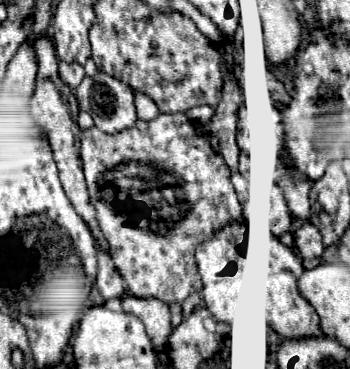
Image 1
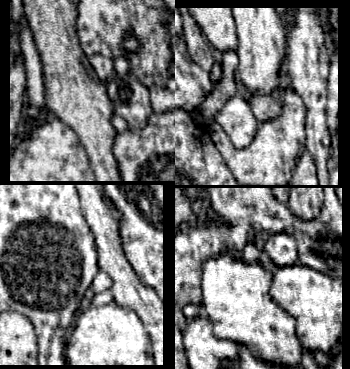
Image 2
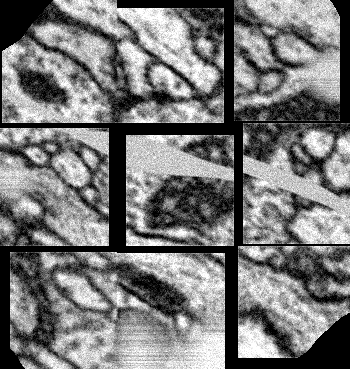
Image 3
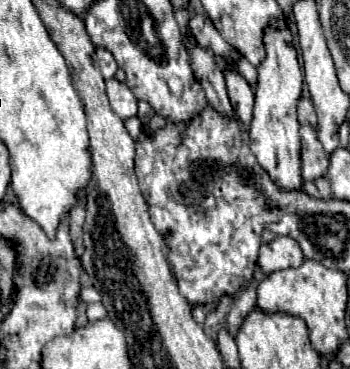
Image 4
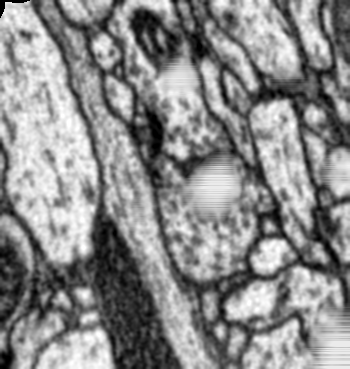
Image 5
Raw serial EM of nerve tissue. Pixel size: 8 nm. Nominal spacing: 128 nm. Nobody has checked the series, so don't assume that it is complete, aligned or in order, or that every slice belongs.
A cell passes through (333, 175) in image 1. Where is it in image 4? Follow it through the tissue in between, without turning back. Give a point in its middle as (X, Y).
(332, 105)

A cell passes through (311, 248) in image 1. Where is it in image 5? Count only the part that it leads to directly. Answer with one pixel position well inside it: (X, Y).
(271, 254)

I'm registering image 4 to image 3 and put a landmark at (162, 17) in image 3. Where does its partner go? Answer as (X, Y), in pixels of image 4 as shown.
(287, 54)

